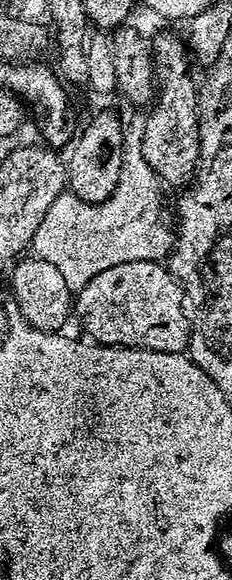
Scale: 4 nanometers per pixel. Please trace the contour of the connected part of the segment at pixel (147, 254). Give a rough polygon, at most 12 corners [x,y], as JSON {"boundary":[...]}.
{"boundary":[[123,120],[121,176],[91,204],[63,190],[32,252],[73,291],[109,267],[160,262],[174,212]]}

